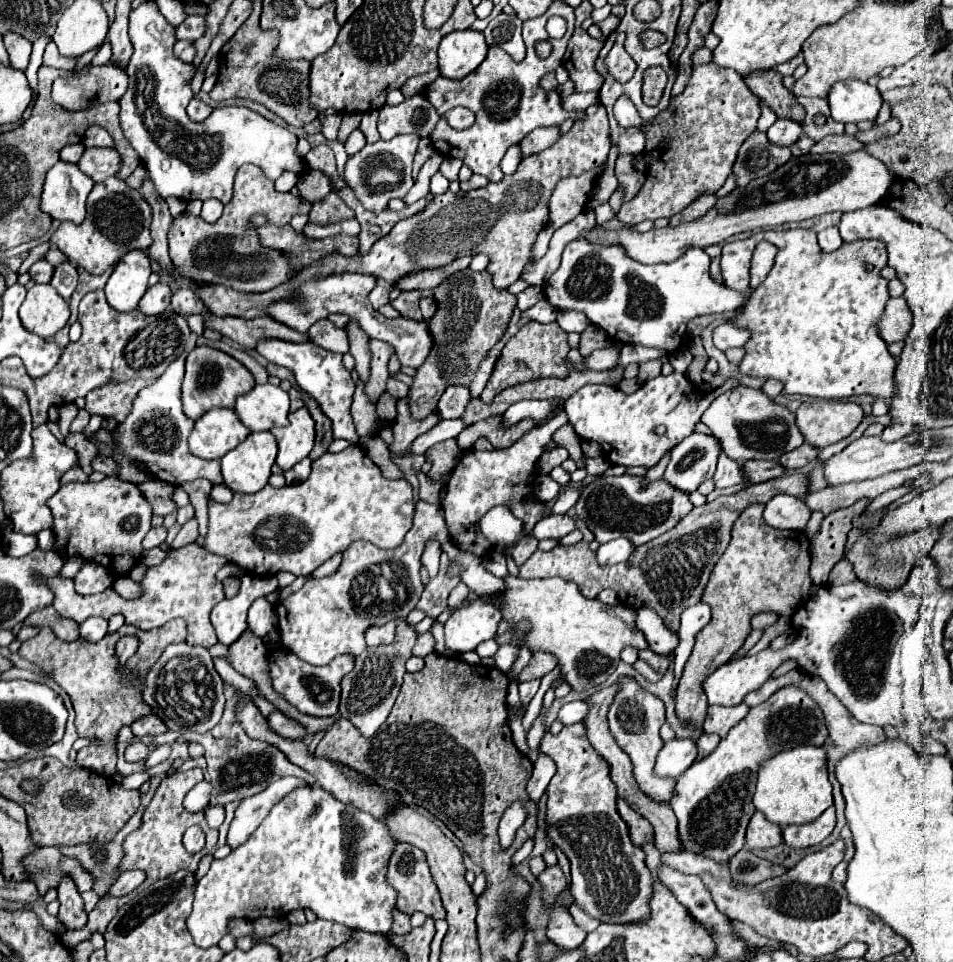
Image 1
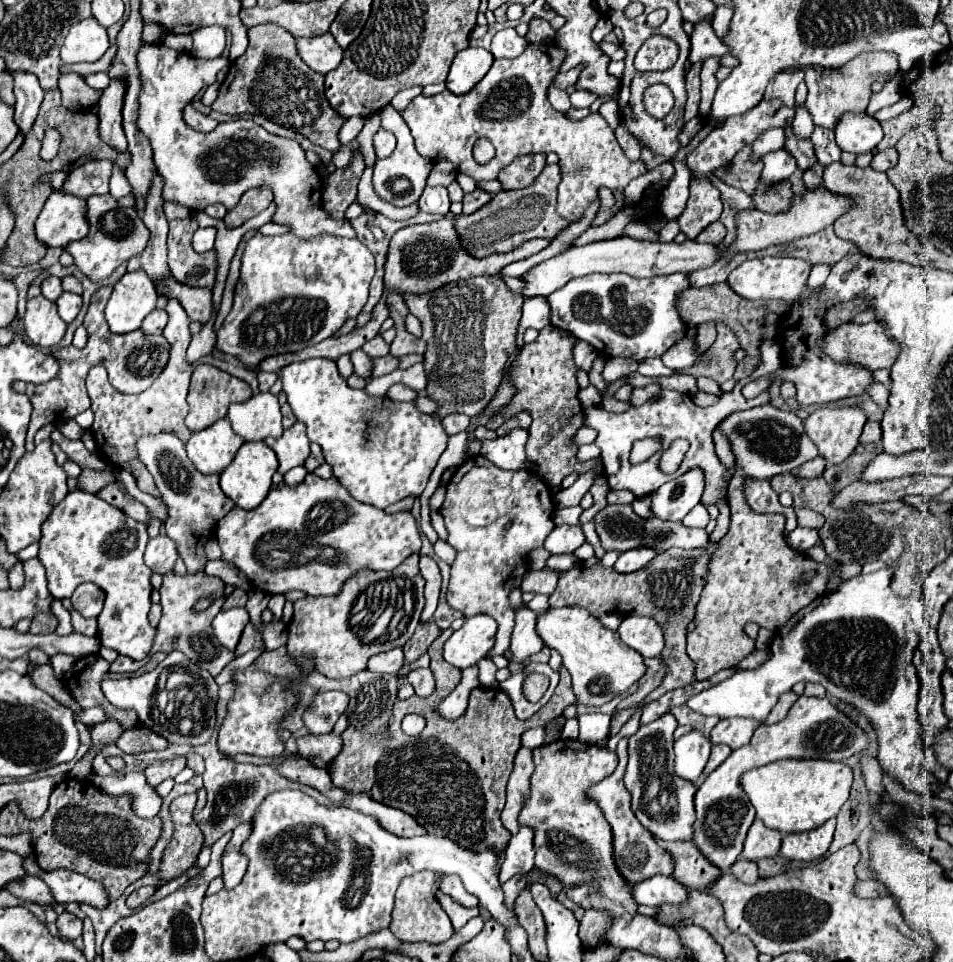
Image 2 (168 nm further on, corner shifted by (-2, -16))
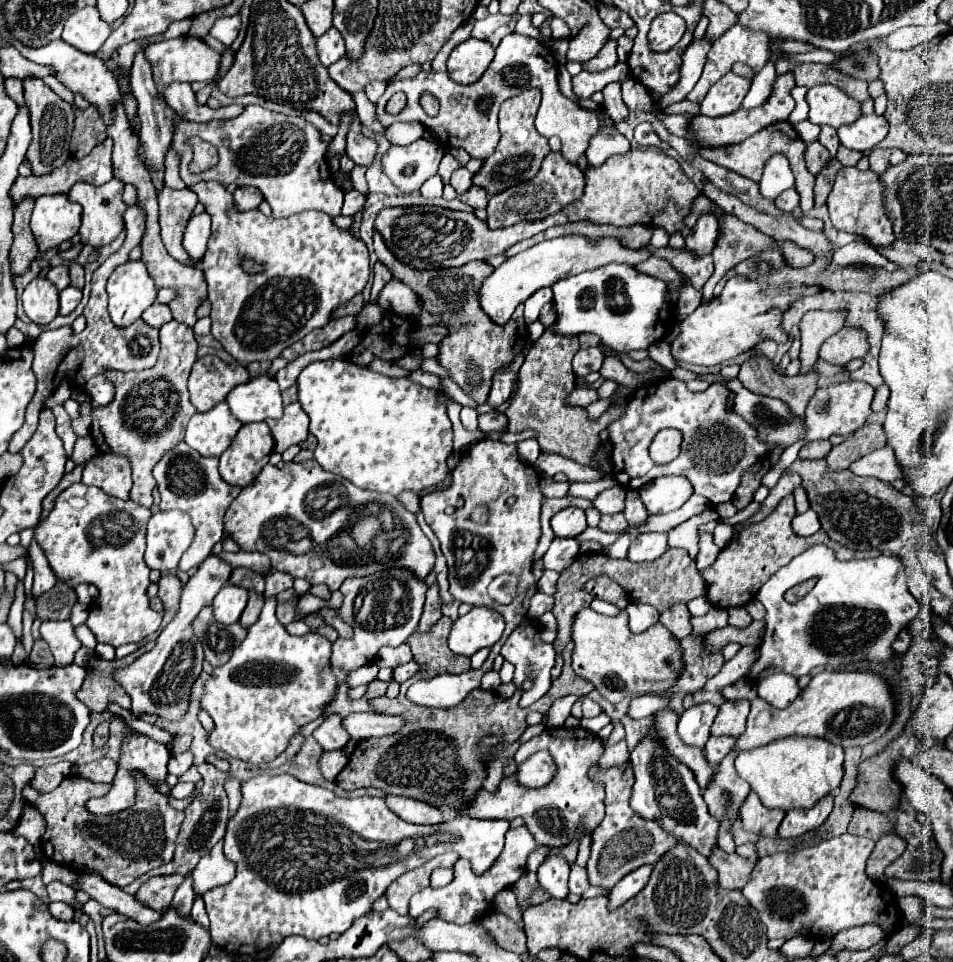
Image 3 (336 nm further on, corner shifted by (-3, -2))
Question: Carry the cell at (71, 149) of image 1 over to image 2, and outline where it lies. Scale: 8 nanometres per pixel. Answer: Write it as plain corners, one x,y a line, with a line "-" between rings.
57,171
50,174
44,174
38,179
37,184
49,182
54,190
59,190
62,187
62,184
64,184
64,180
67,176
68,172
64,171

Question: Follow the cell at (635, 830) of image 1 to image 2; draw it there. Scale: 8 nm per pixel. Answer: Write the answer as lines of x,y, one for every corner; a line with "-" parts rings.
620,738
616,754
618,754
618,766
612,772
612,776
600,780
586,792
586,796
600,806
606,822
612,828
612,846
614,846
612,854
616,860
616,868
618,868
620,876
624,876
624,880
628,880
628,884
638,884
656,874
672,876
672,856
668,856
668,852
654,842
652,834
648,830
644,830
644,826
636,820
634,812
630,810
630,794
622,780
626,764
628,764
628,738

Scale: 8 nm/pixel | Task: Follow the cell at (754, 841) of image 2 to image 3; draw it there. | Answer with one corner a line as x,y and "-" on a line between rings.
755,792
749,794
745,800
745,806
741,806
741,828
747,832
753,832
757,836
767,836
775,838
777,828
783,820
785,812
777,808
765,808

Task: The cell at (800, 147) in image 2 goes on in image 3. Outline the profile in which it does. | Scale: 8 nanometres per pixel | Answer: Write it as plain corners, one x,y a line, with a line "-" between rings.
819,140
805,142
805,162
807,162
807,170
811,174
817,174
817,170
821,170
821,166
825,166
825,162
829,162
829,152
821,146

